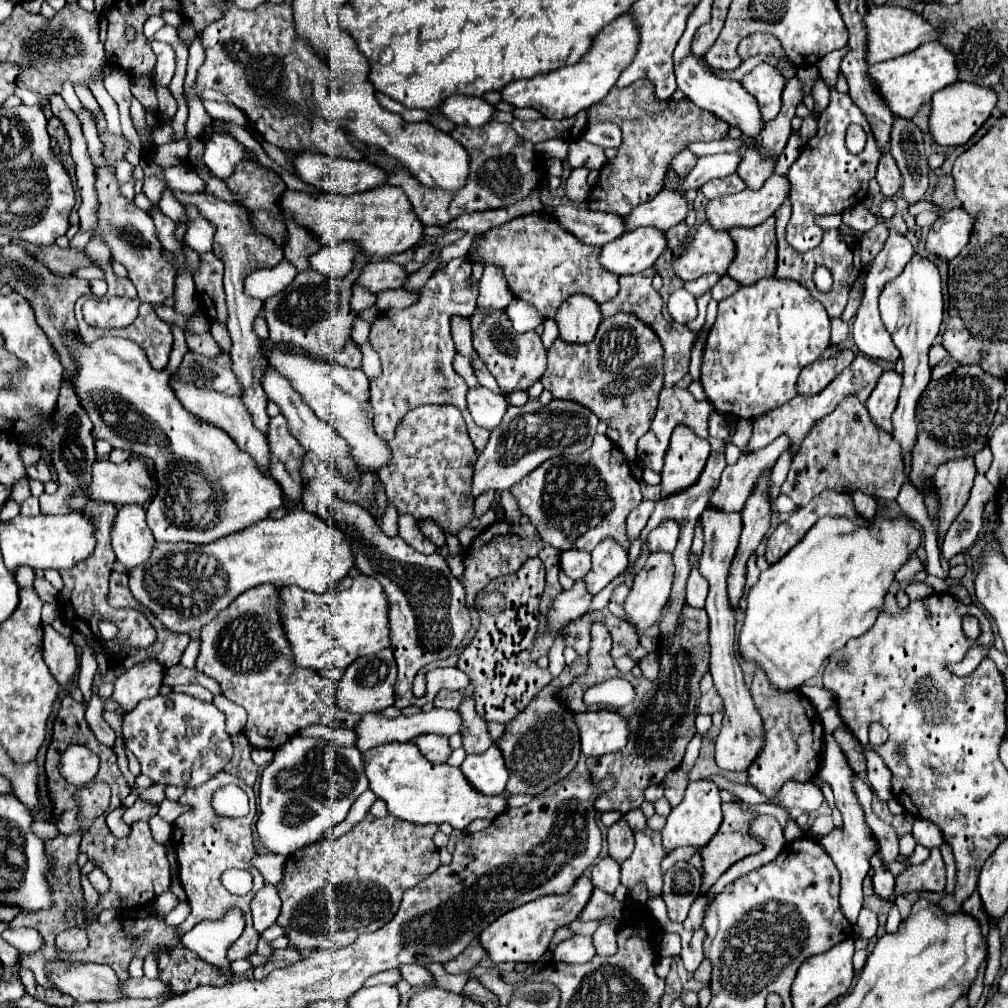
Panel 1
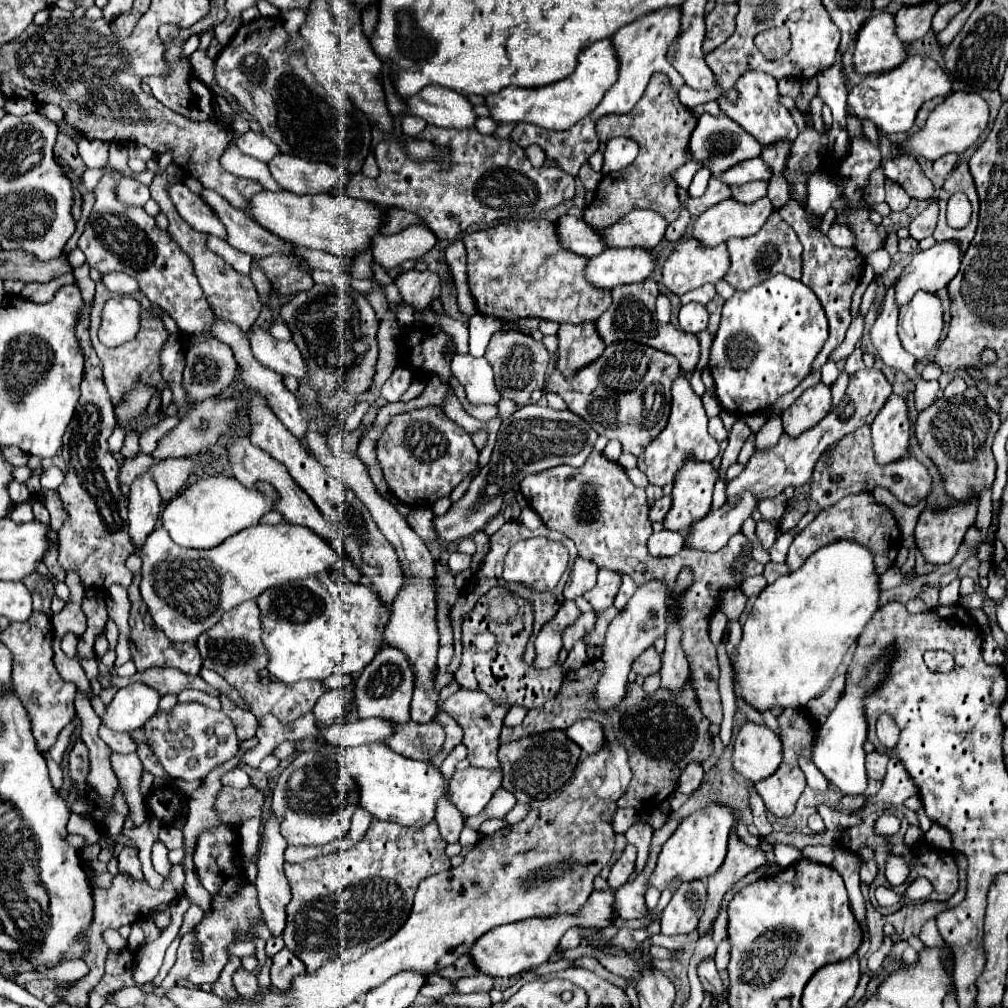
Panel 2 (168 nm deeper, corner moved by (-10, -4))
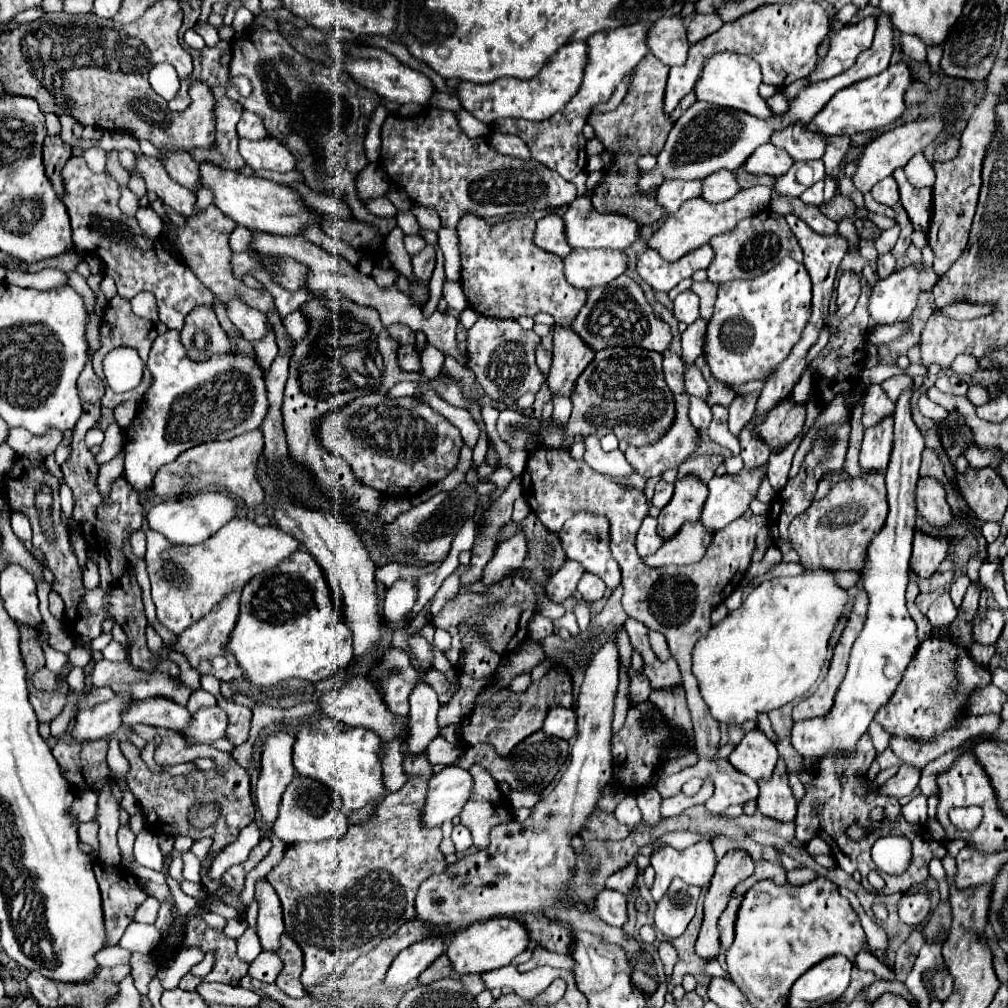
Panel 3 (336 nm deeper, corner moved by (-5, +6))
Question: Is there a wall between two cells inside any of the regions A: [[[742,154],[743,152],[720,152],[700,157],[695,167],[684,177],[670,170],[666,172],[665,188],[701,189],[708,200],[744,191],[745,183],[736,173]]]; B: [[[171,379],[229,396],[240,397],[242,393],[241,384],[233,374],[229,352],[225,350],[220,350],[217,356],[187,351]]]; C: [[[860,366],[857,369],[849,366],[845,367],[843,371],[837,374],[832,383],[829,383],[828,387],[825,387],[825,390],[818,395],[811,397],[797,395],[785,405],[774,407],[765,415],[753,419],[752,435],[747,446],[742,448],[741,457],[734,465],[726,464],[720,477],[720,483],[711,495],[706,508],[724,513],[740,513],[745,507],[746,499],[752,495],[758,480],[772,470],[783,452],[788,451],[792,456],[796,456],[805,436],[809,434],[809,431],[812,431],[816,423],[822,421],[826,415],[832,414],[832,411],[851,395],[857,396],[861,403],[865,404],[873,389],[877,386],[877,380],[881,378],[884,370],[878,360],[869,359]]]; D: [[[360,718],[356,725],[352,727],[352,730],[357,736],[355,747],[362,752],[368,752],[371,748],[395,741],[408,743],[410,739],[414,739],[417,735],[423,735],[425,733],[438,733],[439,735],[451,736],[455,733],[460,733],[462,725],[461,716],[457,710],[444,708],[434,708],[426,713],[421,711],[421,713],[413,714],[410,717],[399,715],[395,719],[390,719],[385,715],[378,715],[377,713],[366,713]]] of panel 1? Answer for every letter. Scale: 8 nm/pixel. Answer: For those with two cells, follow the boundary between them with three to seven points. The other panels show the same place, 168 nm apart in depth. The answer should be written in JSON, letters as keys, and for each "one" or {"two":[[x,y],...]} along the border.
{"A":{"two":[[735,173],[711,178],[700,188]]},"B":"one","C":{"two":[[787,450],[789,439],[784,434],[780,434],[767,446],[741,454]]},"D":"one"}

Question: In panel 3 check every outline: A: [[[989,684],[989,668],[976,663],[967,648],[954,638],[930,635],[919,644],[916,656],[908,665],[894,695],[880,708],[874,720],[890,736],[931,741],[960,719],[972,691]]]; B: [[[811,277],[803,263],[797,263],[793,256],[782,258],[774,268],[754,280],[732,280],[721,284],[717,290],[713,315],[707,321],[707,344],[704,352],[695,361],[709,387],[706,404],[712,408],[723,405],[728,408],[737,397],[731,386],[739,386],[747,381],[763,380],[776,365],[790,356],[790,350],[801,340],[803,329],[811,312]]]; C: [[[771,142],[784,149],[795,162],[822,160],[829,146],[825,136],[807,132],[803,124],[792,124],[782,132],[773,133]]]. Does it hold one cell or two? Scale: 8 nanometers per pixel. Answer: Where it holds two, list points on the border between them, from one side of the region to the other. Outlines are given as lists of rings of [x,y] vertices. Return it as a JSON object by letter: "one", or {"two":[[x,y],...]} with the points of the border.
{"A":"one","B":{"two":[[704,354],[711,373],[722,383],[730,386]]},"C":"one"}

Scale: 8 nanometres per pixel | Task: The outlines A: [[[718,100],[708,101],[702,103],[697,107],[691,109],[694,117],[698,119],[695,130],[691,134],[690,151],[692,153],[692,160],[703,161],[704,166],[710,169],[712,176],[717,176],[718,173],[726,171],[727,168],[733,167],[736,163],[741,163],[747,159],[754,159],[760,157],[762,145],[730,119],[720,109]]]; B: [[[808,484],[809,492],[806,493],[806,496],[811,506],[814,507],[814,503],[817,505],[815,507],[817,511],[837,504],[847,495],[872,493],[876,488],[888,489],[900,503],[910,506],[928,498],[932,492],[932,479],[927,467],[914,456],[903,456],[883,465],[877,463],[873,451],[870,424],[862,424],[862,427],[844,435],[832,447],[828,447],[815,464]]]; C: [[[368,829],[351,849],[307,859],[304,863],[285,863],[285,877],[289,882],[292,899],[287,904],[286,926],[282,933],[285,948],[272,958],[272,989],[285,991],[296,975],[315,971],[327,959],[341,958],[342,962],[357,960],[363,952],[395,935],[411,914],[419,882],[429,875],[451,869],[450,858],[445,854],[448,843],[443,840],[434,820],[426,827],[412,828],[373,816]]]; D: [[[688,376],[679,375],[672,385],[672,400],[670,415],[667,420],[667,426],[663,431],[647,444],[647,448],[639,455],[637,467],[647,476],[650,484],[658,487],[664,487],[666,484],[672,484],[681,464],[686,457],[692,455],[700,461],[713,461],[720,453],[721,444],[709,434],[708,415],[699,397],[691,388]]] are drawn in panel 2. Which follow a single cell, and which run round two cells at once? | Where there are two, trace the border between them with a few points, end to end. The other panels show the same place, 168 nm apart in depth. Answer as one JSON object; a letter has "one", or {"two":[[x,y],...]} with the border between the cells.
{"A":{"two":[[725,114],[719,113],[714,116],[708,112],[703,112],[697,118]]},"B":"one","C":{"two":[[285,948],[288,948],[304,964],[306,971]]},"D":"one"}

